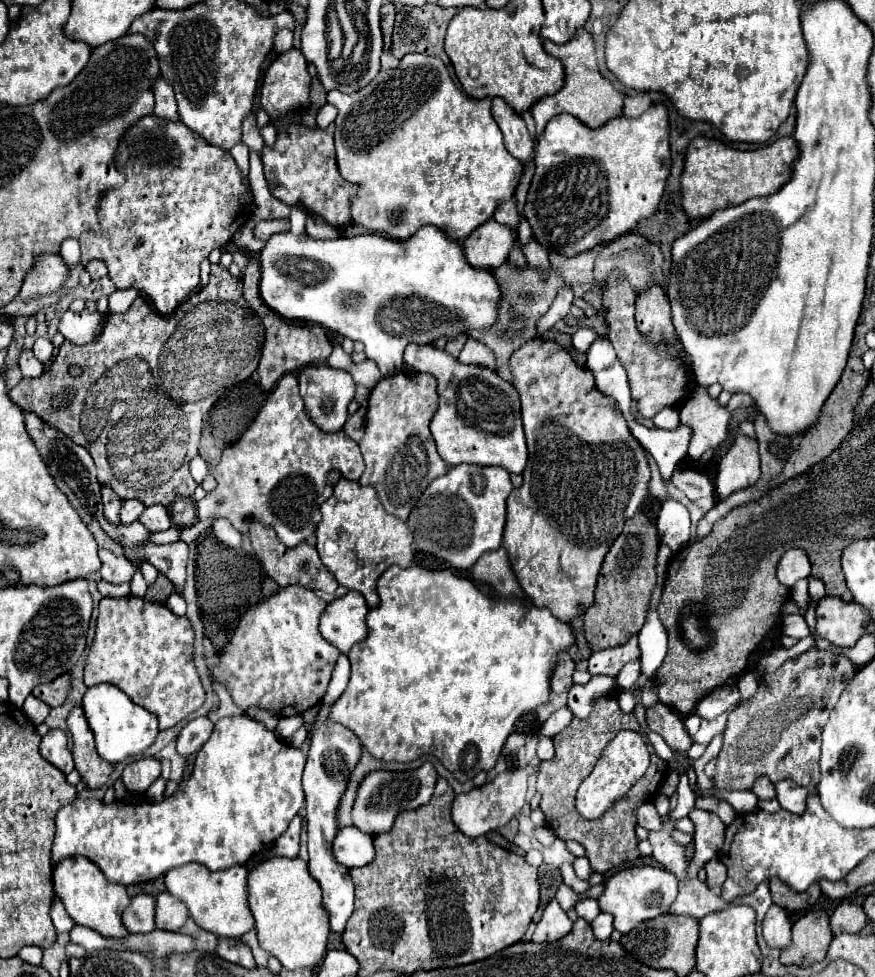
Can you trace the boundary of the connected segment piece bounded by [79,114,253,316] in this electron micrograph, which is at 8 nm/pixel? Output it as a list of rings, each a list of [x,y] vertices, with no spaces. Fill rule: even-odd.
[[[149,114],[149,116],[143,116],[139,118],[135,124],[131,124],[125,132],[123,132],[123,138],[119,140],[119,148],[115,152],[115,166],[117,170],[127,178],[125,186],[119,186],[119,188],[111,188],[103,194],[101,202],[99,202],[99,228],[89,228],[85,230],[81,236],[79,236],[79,244],[81,244],[81,262],[79,266],[87,266],[87,262],[91,260],[103,260],[107,264],[107,270],[109,270],[109,278],[113,280],[115,288],[119,290],[125,290],[125,288],[135,288],[135,290],[141,290],[145,292],[155,308],[161,312],[161,314],[171,314],[189,294],[193,294],[199,286],[199,264],[211,254],[211,250],[215,248],[223,248],[231,238],[233,234],[243,226],[243,216],[249,216],[251,212],[251,204],[253,204],[253,190],[249,184],[243,182],[243,174],[239,170],[239,166],[235,164],[233,156],[221,148],[215,148],[211,144],[207,144],[199,134],[191,132],[185,124],[181,124],[179,120],[177,122],[171,122],[171,120],[163,120],[155,114]]]

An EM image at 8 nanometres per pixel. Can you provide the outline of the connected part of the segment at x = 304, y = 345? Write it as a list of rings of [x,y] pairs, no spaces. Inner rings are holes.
[[[255,260],[249,262],[249,266],[243,270],[243,296],[247,300],[247,304],[259,314],[259,318],[263,320],[263,326],[267,330],[265,334],[265,346],[261,352],[261,362],[259,362],[259,378],[261,378],[261,386],[269,392],[277,380],[285,374],[295,374],[295,370],[301,370],[309,364],[321,364],[329,358],[333,346],[327,340],[325,328],[317,326],[317,324],[285,324],[287,320],[283,320],[277,312],[271,312],[271,308],[267,308],[267,304],[263,304],[263,298],[259,294],[259,280],[261,280],[261,272],[259,272],[259,264]]]

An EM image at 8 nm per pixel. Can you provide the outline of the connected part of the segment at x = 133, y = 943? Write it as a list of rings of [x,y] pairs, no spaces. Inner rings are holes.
[[[155,930],[149,934],[131,934],[127,938],[129,950],[139,950],[141,954],[155,954],[165,956],[165,952],[189,952],[195,948],[195,942],[191,936],[183,936],[177,932],[167,930]]]

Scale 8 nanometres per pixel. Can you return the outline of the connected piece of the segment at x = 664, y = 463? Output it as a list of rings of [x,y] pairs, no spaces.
[[[680,424],[675,430],[665,432],[653,432],[645,426],[629,426],[629,428],[631,434],[643,444],[643,448],[647,448],[647,452],[651,452],[651,456],[655,458],[663,480],[665,482],[671,480],[673,470],[685,458],[692,434],[691,429],[684,424]]]

